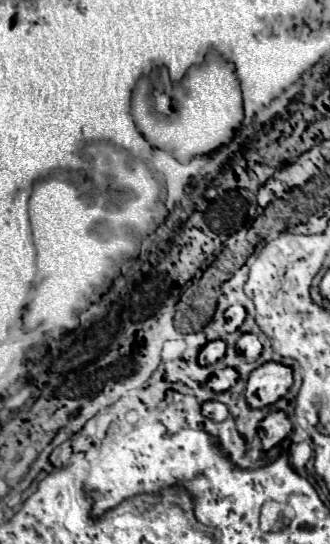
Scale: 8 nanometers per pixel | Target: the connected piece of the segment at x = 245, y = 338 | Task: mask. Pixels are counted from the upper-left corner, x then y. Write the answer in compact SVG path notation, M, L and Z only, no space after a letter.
M242 334L240 340L236 342L236 348L248 360L256 360L262 354L262 344L260 344L258 336L254 336L254 334Z

